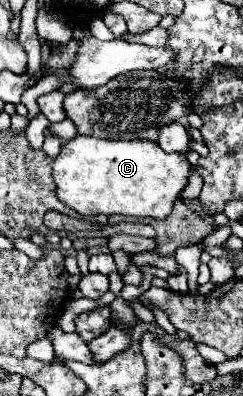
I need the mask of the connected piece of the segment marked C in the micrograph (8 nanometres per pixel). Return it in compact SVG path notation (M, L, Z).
M75 136L67 144L63 144L59 156L53 160L53 180L57 186L57 198L77 210L79 214L123 214L135 218L165 218L179 192L187 186L189 162L181 154L167 154L155 142L145 140L105 140L95 136Z

